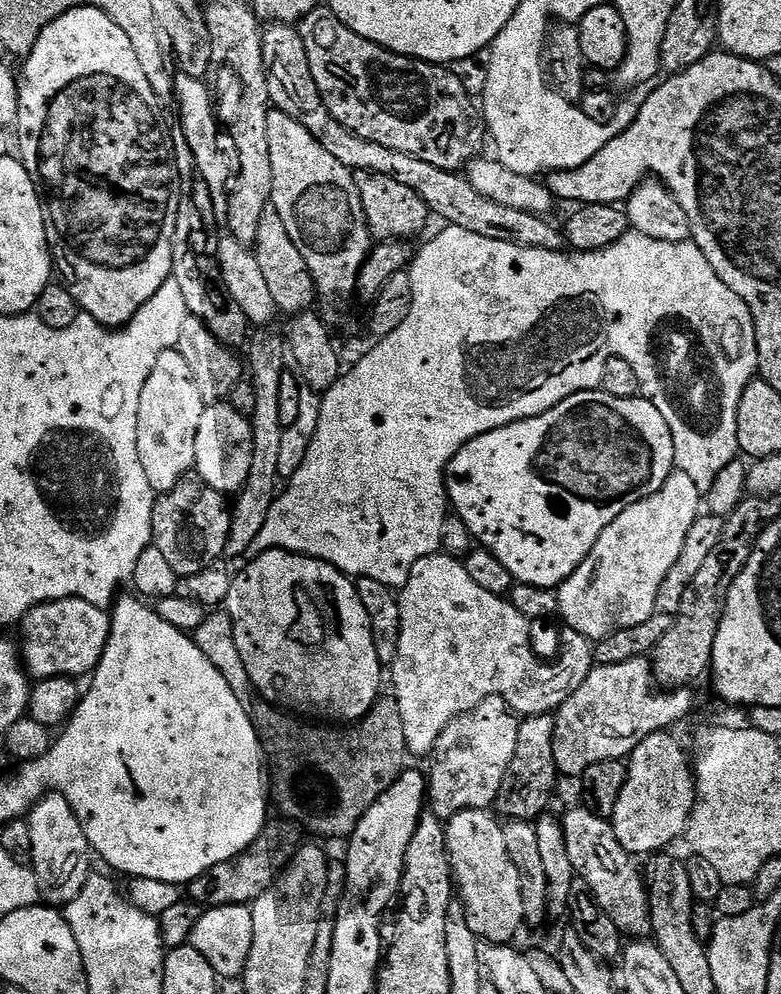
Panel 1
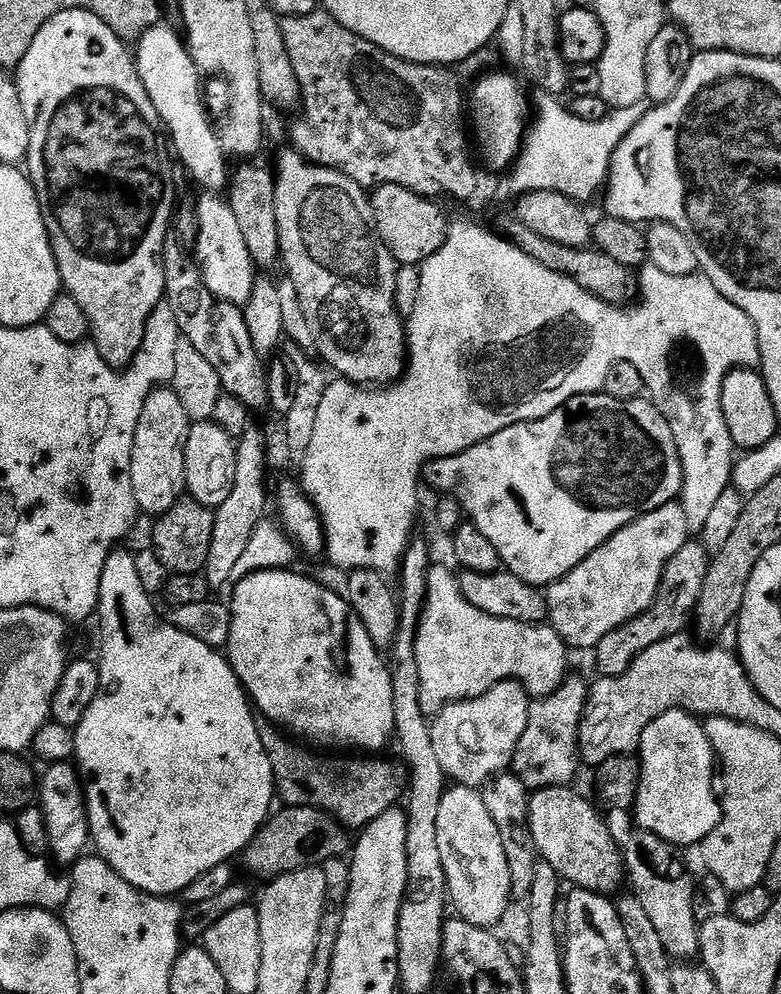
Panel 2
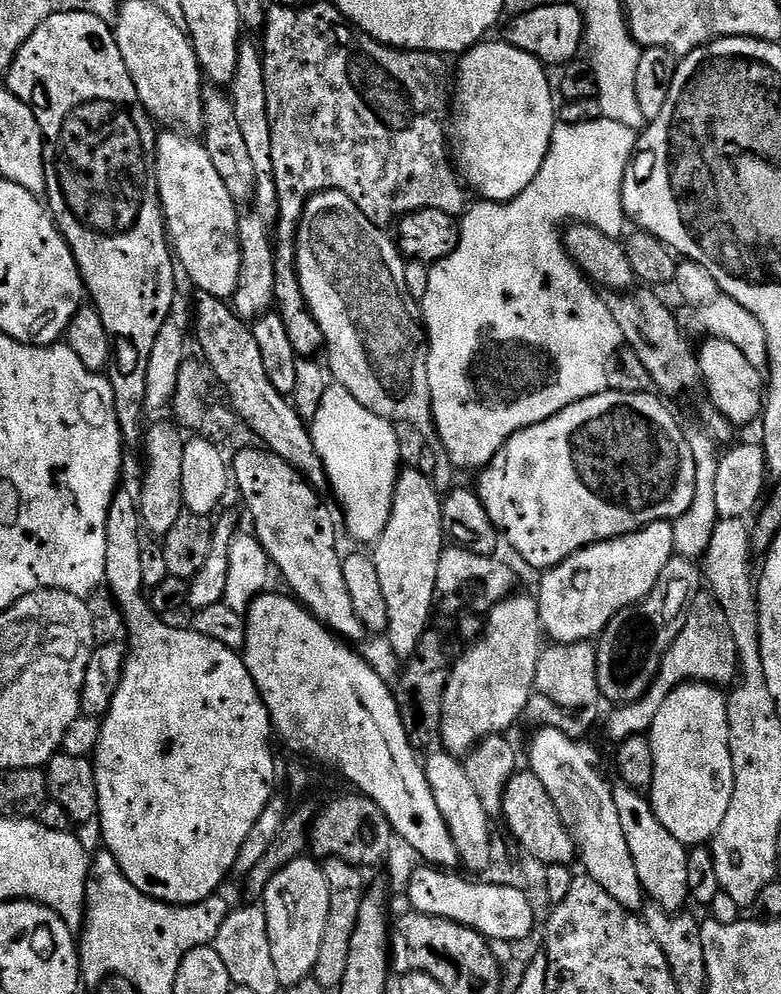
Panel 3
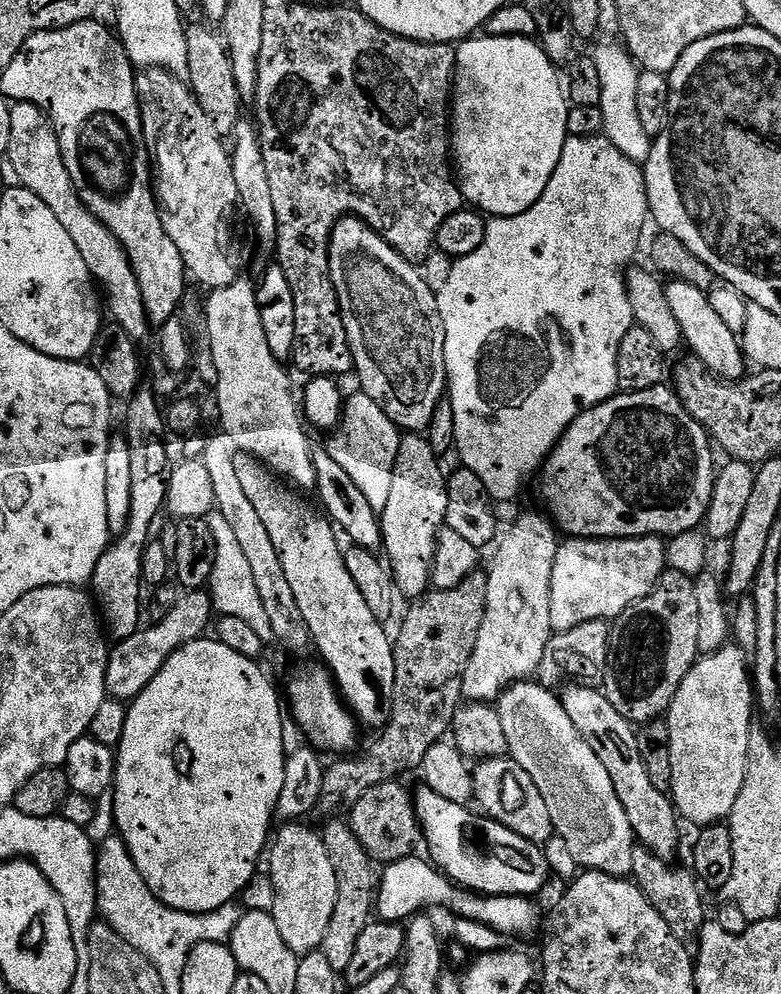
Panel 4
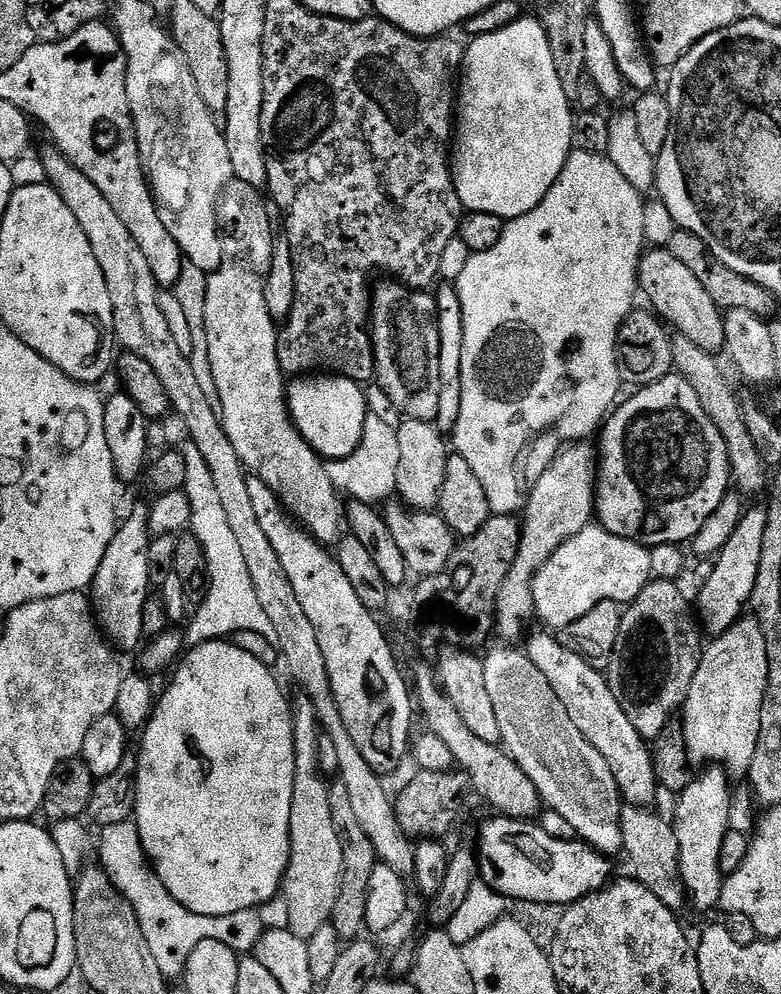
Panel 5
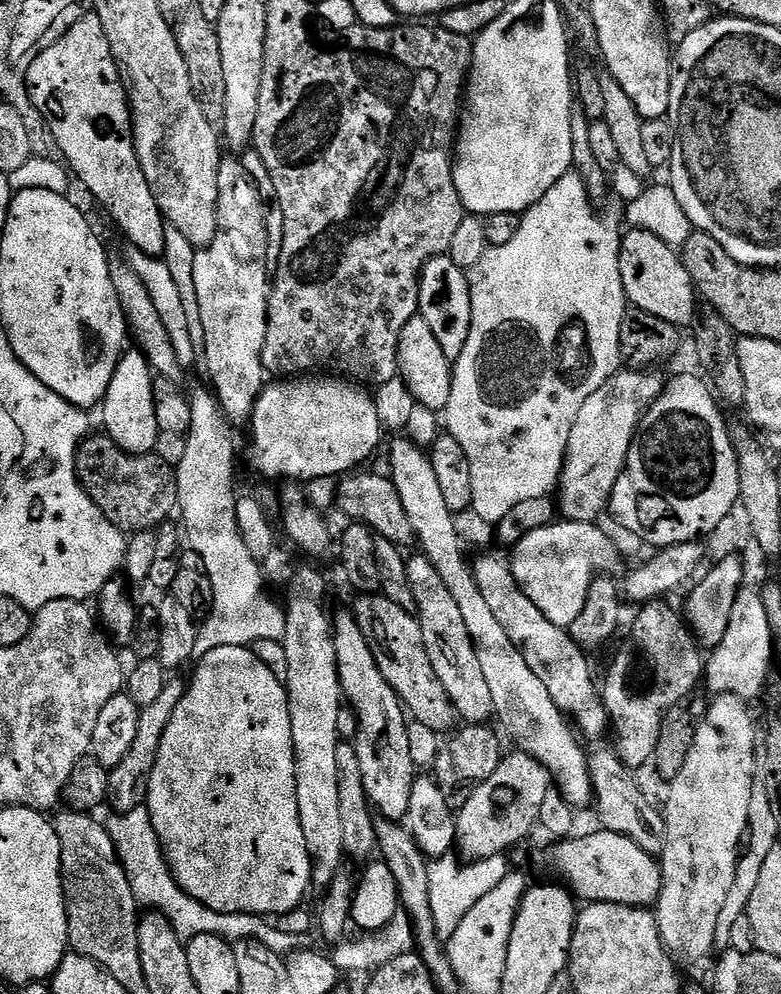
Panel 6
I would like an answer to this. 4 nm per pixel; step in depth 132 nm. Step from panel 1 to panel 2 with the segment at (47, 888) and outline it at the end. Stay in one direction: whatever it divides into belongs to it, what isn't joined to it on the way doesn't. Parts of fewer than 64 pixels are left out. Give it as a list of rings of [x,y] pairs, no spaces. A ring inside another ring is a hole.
[[[71,763],[49,764],[43,770],[44,776],[42,772],[38,780],[38,807],[46,820],[48,850],[57,865],[71,866],[85,855],[87,848],[84,847],[90,844],[84,786],[79,771]]]

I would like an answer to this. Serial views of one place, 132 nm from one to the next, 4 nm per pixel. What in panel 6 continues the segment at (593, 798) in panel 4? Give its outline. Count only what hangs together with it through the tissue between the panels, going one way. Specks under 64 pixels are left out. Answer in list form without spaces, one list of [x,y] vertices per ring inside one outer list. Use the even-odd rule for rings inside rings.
[[[476,577],[471,580],[452,580],[452,584],[456,590],[454,600],[460,607],[469,636],[474,642],[482,674],[489,683],[497,721],[500,720],[512,734],[521,751],[529,756],[535,756],[547,766],[553,775],[555,785],[570,805],[578,806],[586,803],[589,805],[594,798],[592,771],[589,768],[589,755],[578,742],[575,729],[554,702],[539,671],[529,666],[525,656],[514,646],[506,630],[502,629],[498,618],[491,613],[490,606],[477,586]],[[488,644],[496,644],[496,648],[488,652]]]

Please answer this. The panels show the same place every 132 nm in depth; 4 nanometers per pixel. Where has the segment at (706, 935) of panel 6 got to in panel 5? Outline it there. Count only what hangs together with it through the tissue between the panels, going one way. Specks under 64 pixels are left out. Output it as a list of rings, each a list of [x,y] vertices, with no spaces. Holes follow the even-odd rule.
[[[712,766],[700,777],[693,779],[676,804],[674,827],[680,847],[680,873],[684,879],[684,891],[690,904],[698,911],[716,908],[720,903],[720,891],[725,877],[720,876],[720,855],[724,852],[724,839],[728,836],[728,815],[732,812],[732,792],[728,789],[730,778],[721,767]]]

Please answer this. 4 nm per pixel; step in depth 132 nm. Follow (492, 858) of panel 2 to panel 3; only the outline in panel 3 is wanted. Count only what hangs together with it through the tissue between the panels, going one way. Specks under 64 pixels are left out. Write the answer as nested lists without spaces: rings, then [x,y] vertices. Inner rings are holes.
[[[436,751],[431,753],[433,756],[429,760],[423,761],[424,773],[430,782],[434,802],[438,802],[438,810],[442,810],[446,818],[456,849],[460,851],[463,867],[468,867],[472,872],[484,872],[492,864],[492,832],[488,829],[490,818],[486,810],[482,810],[482,798],[478,798],[470,778],[466,778],[463,763],[450,752]]]

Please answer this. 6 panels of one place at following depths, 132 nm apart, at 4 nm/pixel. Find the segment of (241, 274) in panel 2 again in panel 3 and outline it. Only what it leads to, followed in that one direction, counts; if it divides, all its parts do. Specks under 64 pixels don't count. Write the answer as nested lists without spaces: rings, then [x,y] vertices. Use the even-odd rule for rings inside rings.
[[[176,130],[159,133],[156,142],[156,181],[160,187],[160,207],[164,210],[164,226],[174,241],[174,256],[179,267],[197,284],[203,295],[216,296],[219,300],[231,301],[238,290],[238,278],[242,270],[242,250],[240,249],[240,222],[236,199],[226,190],[222,174],[210,160],[207,148],[199,139]]]

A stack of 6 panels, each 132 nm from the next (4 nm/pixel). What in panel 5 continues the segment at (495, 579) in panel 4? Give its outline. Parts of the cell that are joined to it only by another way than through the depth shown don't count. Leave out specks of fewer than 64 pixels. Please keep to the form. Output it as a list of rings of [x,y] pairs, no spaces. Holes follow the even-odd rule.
[[[588,442],[570,443],[557,453],[556,459],[538,478],[537,484],[527,497],[527,504],[522,509],[520,525],[520,545],[514,558],[514,564],[502,582],[498,602],[496,603],[495,635],[501,641],[512,642],[515,636],[523,637],[524,623],[533,619],[536,607],[532,583],[538,570],[568,540],[573,540],[578,533],[593,523],[596,510],[596,477],[594,467],[594,448]]]

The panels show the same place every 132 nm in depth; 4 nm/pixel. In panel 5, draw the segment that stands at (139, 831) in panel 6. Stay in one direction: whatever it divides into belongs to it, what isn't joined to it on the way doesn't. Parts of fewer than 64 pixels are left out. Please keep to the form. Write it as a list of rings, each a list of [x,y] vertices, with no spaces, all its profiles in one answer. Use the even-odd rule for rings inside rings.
[[[132,820],[118,822],[118,826],[106,826],[99,829],[100,860],[99,867],[110,878],[110,882],[126,898],[136,918],[142,934],[146,938],[146,946],[150,946],[150,954],[154,954],[154,962],[158,962],[158,970],[166,978],[183,977],[184,967],[198,942],[206,938],[223,938],[231,942],[237,953],[253,947],[254,937],[250,934],[252,911],[240,912],[237,916],[199,916],[186,910],[176,899],[169,894],[166,886],[162,886],[156,877],[156,871],[148,863],[148,856],[144,853],[142,838],[138,834]]]

